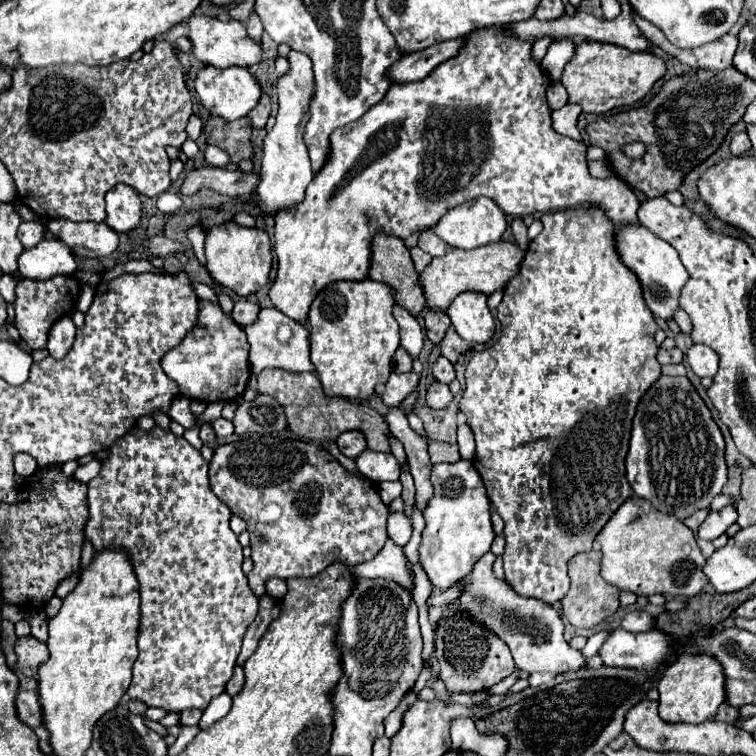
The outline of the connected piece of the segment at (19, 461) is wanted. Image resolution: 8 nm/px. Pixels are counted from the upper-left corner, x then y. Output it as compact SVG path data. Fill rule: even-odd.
M17 453L15 455L15 471L17 471L17 475L31 477L35 473L35 469L37 469L37 463L35 463L35 459L31 455L27 455L27 453Z

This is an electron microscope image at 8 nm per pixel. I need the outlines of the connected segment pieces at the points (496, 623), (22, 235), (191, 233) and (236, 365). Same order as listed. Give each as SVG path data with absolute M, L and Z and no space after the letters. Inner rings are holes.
M489 551L475 563L473 571L461 581L463 591L459 599L453 599L447 605L445 617L455 619L455 617L469 615L477 625L483 625L483 629L491 629L495 637L503 637L503 643L511 649L515 665L521 671L565 673L565 671L577 671L585 667L585 657L573 647L569 647L567 641L563 639L563 621L559 613L545 601L541 603L537 599L517 595L511 589L511 585L495 577L493 561L495 561L495 555Z
M23 221L19 225L17 237L19 237L19 241L23 243L25 249L35 247L41 239L45 239L45 225L43 225L43 221Z
M200 224L194 225L187 230L187 239L193 249L193 252L201 265L206 266L206 259L204 254L206 232L202 229Z
M199 301L199 323L197 327L179 343L175 349L163 355L161 367L177 385L183 397L199 399L205 403L211 401L233 401L237 399L249 381L249 343L235 325L231 317L227 317L219 305Z

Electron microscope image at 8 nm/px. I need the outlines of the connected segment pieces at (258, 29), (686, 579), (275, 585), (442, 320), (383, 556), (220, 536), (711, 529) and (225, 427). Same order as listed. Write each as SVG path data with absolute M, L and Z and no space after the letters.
M253 13L253 15L249 17L249 21L247 21L247 35L249 35L249 37L251 37L253 41L261 43L261 35L263 35L263 25L261 25L261 21L259 21L257 13Z
M631 495L601 529L597 541L603 551L601 575L621 591L647 597L655 593L695 597L703 593L709 583L703 573L703 563L707 563L707 559L697 547L693 531L675 517L659 513L647 499Z
M269 579L265 587L267 587L267 595L275 597L277 601L281 601L281 599L283 599L283 595L287 593L287 585L285 585L285 581L283 581L283 579Z
M425 311L425 335L431 343L441 343L441 339L445 337L445 331L449 329L451 321L447 317L447 313L441 311Z
M391 539L385 543L385 547L381 549L381 553L367 561L367 563L359 563L355 565L357 577L365 577L365 579L387 579L393 581L401 587L405 587L409 593L413 593L413 575L407 567L407 559L403 553L403 547L399 547L397 543L393 543Z
M157 425L151 431L143 431L143 429L135 427L135 429L131 429L131 433L127 433L127 437L119 437L119 441L115 441L115 445L111 445L111 455L103 461L99 477L89 481L89 485L87 485L89 487L87 503L89 503L91 519L85 525L85 537L93 543L95 551L111 549L111 547L129 551L131 563L133 563L137 579L139 579L139 593L141 593L141 627L139 627L139 641L137 641L139 657L133 665L133 681L131 681L127 693L131 699L137 699L137 701L145 703L147 707L165 709L167 713L181 713L185 709L205 711L213 697L225 693L225 685L231 679L233 669L235 669L235 661L239 657L243 633L247 631L247 625L251 625L251 619L255 619L257 603L259 603L247 585L245 573L241 571L243 549L241 549L241 543L237 541L237 535L229 529L231 511L223 501L219 501L213 495L213 491L209 487L209 479L207 479L207 469L209 469L209 463L201 457L201 453L193 445L189 445L185 441L185 437L177 437L169 429L161 429Z
M723 507L719 511L711 509L709 515L707 515L707 519L703 521L703 525L699 527L699 539L713 541L715 537L723 535L735 521L737 521L735 507Z
M217 419L215 423L211 423L213 427L215 427L215 433L217 433L217 437L229 437L229 435L233 435L233 423L231 421L227 421L227 419Z

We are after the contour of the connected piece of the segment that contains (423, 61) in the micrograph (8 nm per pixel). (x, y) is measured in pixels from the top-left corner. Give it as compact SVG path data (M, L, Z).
M465 37L461 39L451 39L451 41L443 41L437 45L431 45L423 51L417 53L409 53L405 55L399 63L395 63L391 67L389 77L395 83L413 83L413 81L421 81L425 79L437 65L441 65L441 61L447 61L451 57L457 57L459 51L465 45Z

